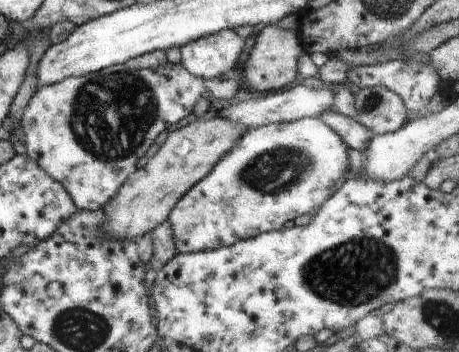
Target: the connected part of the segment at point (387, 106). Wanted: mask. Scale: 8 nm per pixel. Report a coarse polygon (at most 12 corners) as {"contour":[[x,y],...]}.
{"contour":[[383,86],[357,89],[356,121],[372,134],[408,121],[403,100]]}

